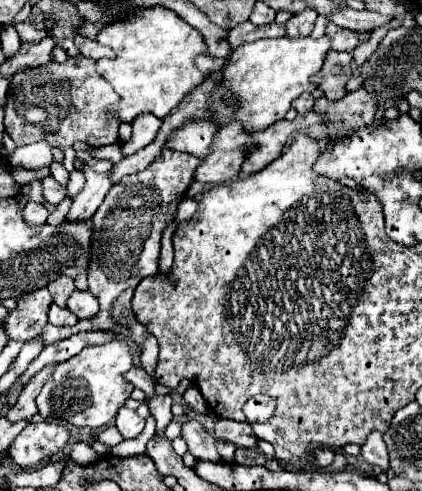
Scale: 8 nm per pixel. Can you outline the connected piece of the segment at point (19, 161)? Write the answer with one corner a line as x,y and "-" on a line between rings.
45,141
17,148
9,155
8,160
12,167
22,167
33,171
54,161
51,147

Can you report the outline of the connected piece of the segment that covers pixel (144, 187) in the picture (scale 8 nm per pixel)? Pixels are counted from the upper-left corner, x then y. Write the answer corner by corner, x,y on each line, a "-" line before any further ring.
166,149
154,165
144,169
142,173
134,173
128,177
122,177
120,183
110,189
104,203
94,213
94,237
92,237
92,257
88,265
88,291
98,297
100,311
90,321
80,321
74,327
56,327
46,325
38,337
42,337
44,345
54,345
62,339
68,339
70,335
76,335
80,331
90,329
114,329
118,335
124,335
132,341
136,341
142,347
142,367
154,375
154,367
158,361
158,341
148,329
138,323
132,311
132,295
136,285
144,277
154,277
158,273
158,259
160,259
160,235
166,229
166,225
174,219
174,211
178,207
178,201
184,199
186,189
190,187
196,167
202,163
202,159

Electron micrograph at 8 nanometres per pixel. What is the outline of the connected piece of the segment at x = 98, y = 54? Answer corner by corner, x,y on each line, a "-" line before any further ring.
76,35
76,47
80,49
80,53
84,53
84,57
90,57
94,61
104,59
104,57
106,59
114,59
116,57
116,53
110,47
104,47
98,41
92,41
92,39
84,37
84,35

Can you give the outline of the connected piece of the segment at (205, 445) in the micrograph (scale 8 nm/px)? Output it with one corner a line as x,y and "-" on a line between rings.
196,419
182,423
182,439
186,441
190,453
194,453
196,459
204,459
204,461
220,459
214,437
210,433
206,433
206,429

